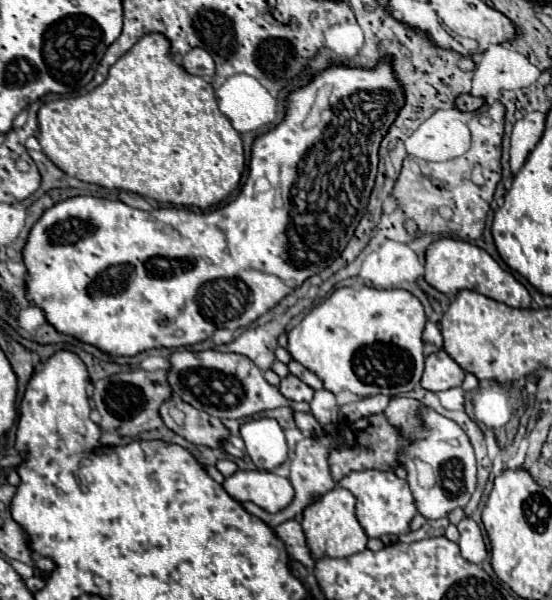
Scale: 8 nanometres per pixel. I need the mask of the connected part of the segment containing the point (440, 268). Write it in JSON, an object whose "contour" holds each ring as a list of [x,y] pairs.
{"contour":[[[439,238],[431,242],[425,252],[425,282],[437,288],[447,296],[457,296],[459,290],[475,290],[491,300],[503,302],[511,308],[529,308],[531,296],[527,288],[515,280],[515,276],[503,270],[485,250],[477,248],[475,244],[455,240],[455,238]]]}

